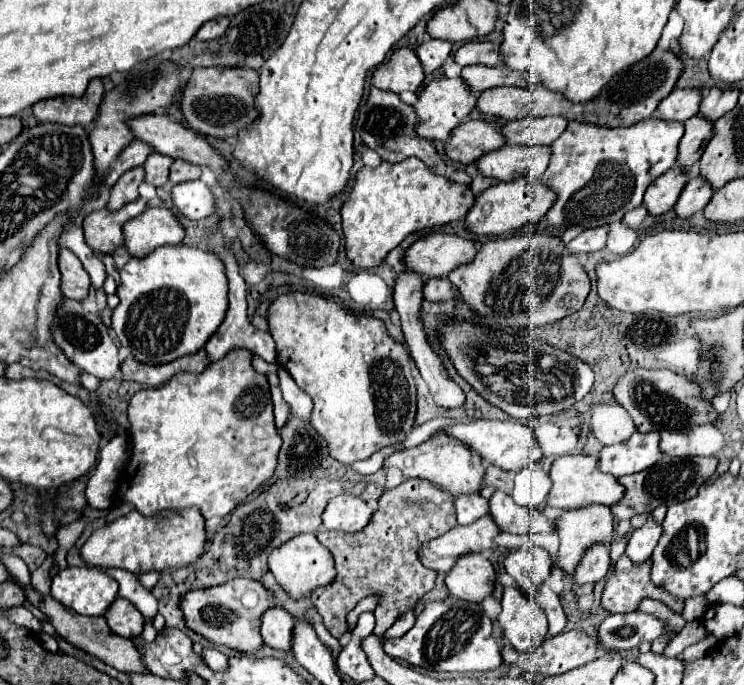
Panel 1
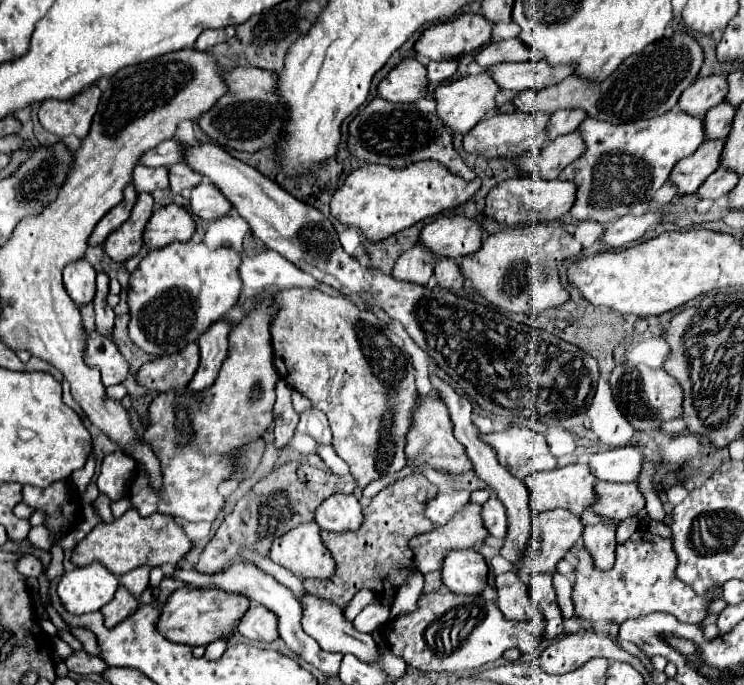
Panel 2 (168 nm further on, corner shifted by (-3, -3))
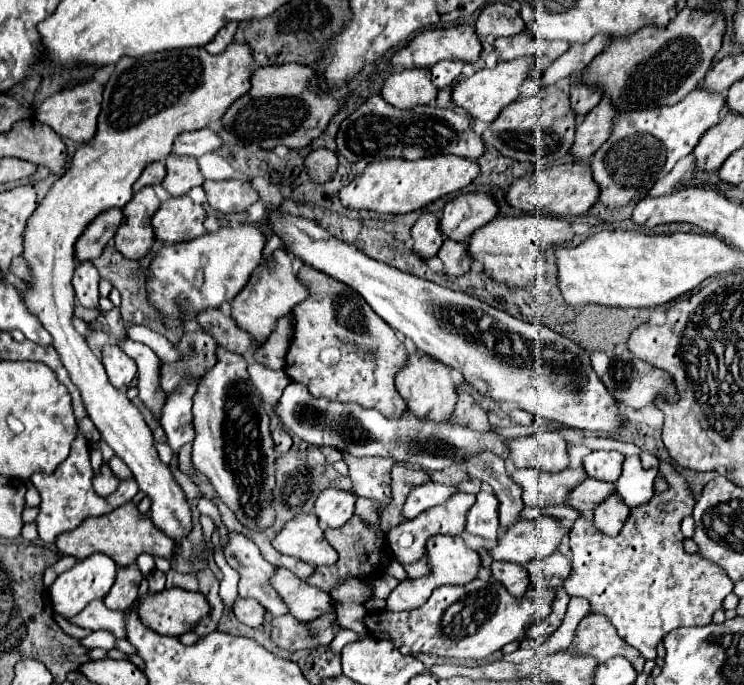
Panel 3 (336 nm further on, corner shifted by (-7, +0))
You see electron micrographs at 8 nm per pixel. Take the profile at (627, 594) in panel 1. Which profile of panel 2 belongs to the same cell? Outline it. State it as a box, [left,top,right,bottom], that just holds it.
[571,525,723,625]

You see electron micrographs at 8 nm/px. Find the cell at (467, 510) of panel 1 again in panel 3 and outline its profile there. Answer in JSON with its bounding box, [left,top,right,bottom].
[403,482,459,518]

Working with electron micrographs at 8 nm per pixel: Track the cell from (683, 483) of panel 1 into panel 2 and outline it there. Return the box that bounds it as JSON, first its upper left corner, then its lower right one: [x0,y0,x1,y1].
[591,483,645,519]

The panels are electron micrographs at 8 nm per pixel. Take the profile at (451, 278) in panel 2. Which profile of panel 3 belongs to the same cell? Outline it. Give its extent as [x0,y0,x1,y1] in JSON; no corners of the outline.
[439,240,471,276]

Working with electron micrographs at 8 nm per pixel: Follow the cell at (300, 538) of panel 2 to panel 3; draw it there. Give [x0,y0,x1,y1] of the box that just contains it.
[273,514,337,566]

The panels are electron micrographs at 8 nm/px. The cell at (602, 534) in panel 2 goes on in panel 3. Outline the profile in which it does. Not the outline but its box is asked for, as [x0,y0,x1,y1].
[595,494,629,536]

